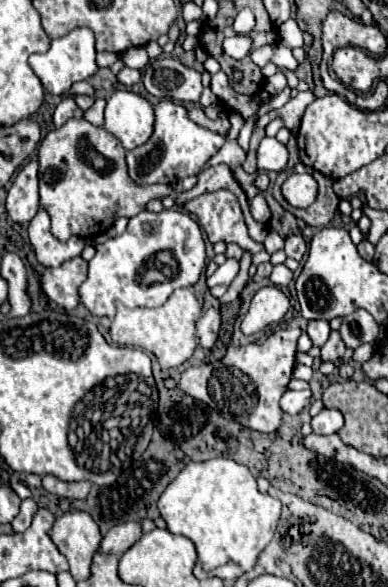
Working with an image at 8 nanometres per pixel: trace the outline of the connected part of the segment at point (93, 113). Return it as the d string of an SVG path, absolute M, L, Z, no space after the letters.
M97 98L95 104L85 112L85 120L95 124L95 126L103 126L103 110L105 110L105 100L103 98Z

